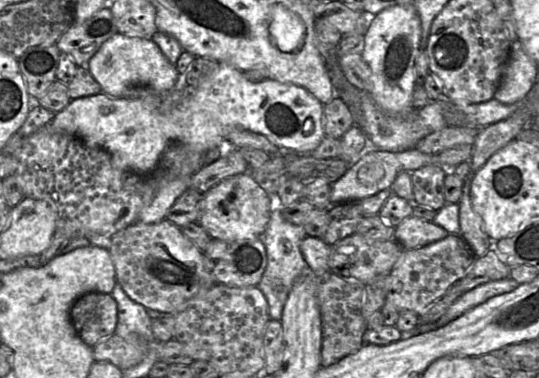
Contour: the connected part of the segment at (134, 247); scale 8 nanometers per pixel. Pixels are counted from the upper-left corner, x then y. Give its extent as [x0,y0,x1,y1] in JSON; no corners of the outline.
[108,219,215,315]

